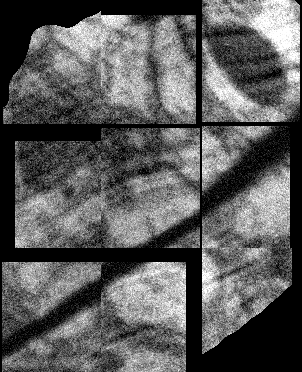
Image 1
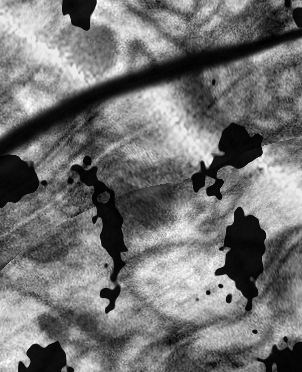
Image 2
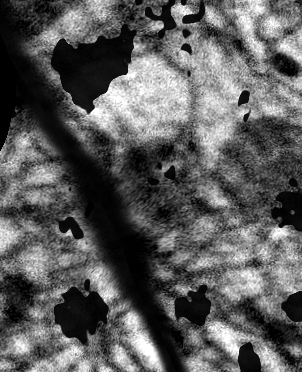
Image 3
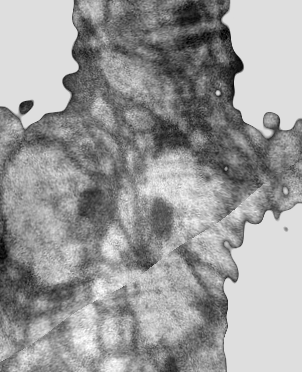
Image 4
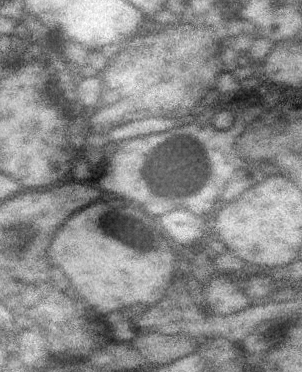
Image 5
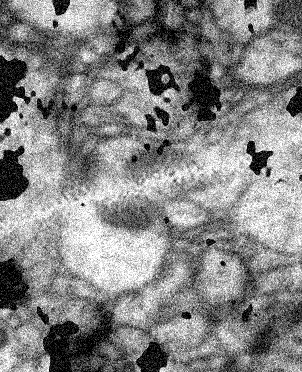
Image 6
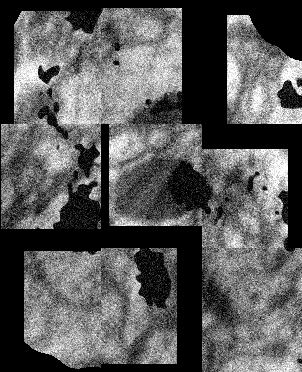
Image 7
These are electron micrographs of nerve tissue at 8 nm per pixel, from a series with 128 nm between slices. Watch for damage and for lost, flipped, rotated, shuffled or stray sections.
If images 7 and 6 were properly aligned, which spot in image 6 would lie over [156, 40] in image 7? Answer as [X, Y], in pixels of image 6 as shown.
[44, 263]

